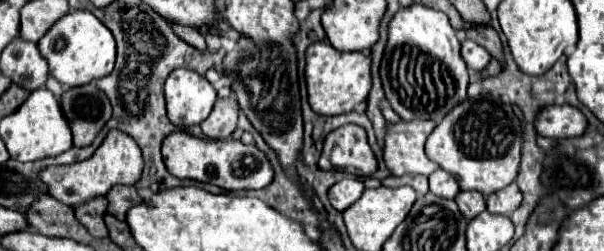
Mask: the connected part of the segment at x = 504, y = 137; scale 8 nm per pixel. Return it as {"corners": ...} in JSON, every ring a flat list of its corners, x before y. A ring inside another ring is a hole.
{"corners":[[482,94,478,98,466,98,446,118,436,126,436,130,428,136,426,142,426,154,430,160,440,164,446,172,450,172,458,184,460,190,478,190,482,196,488,196,508,184,512,184,518,176,520,166,520,150,522,150,522,124,520,118,514,114,514,108,510,102,502,102,500,98,492,94]]}

